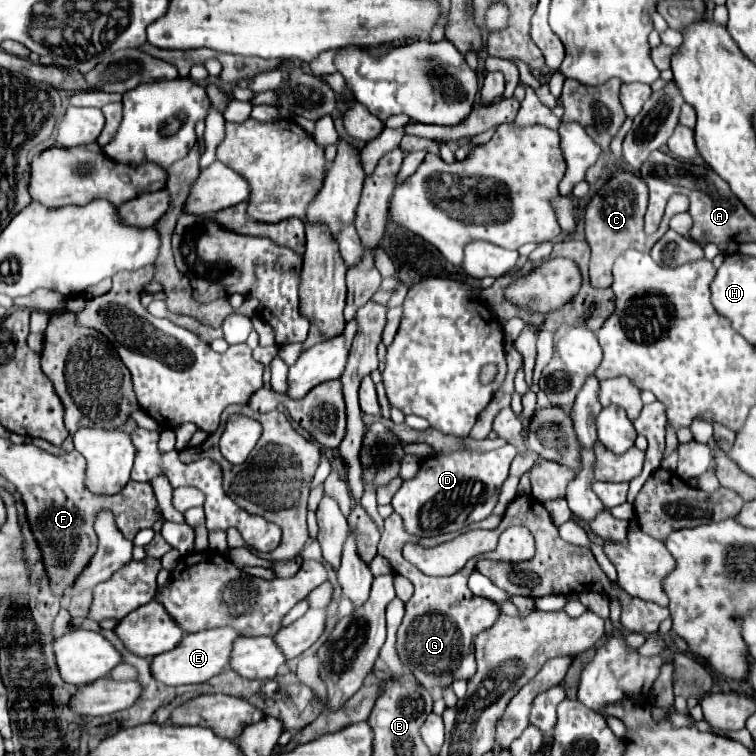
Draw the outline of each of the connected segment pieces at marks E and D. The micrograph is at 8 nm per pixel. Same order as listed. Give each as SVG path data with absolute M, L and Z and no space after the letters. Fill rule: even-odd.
M230 626L186 634L174 650L166 654L158 654L152 660L152 676L168 686L206 682L230 666L230 650L236 638L240 638L240 634Z
M506 444L498 450L482 454L464 450L420 460L418 474L410 480L404 480L392 498L392 506L402 516L406 532L414 536L438 536L464 530L468 524L490 516L514 456L516 448Z

